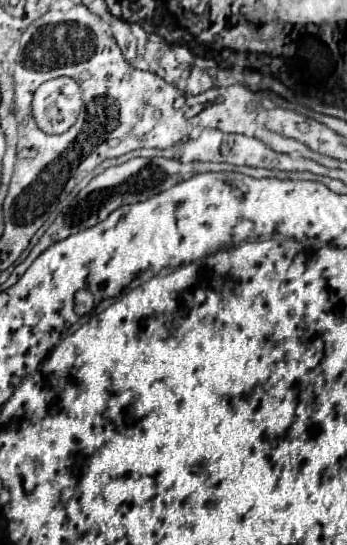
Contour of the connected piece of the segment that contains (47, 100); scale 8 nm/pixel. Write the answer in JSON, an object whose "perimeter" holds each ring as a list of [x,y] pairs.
{"perimeter":[[[58,77],[42,83],[34,93],[32,115],[44,133],[64,133],[82,109],[82,89],[70,77]]]}

